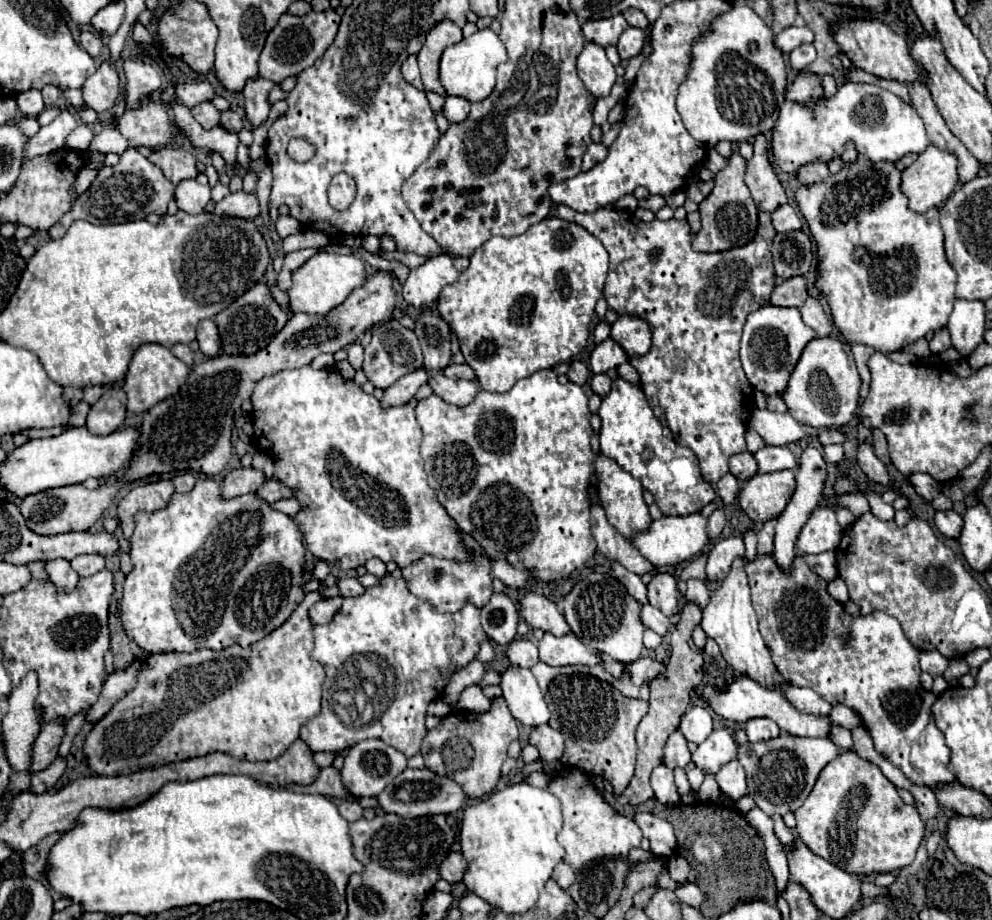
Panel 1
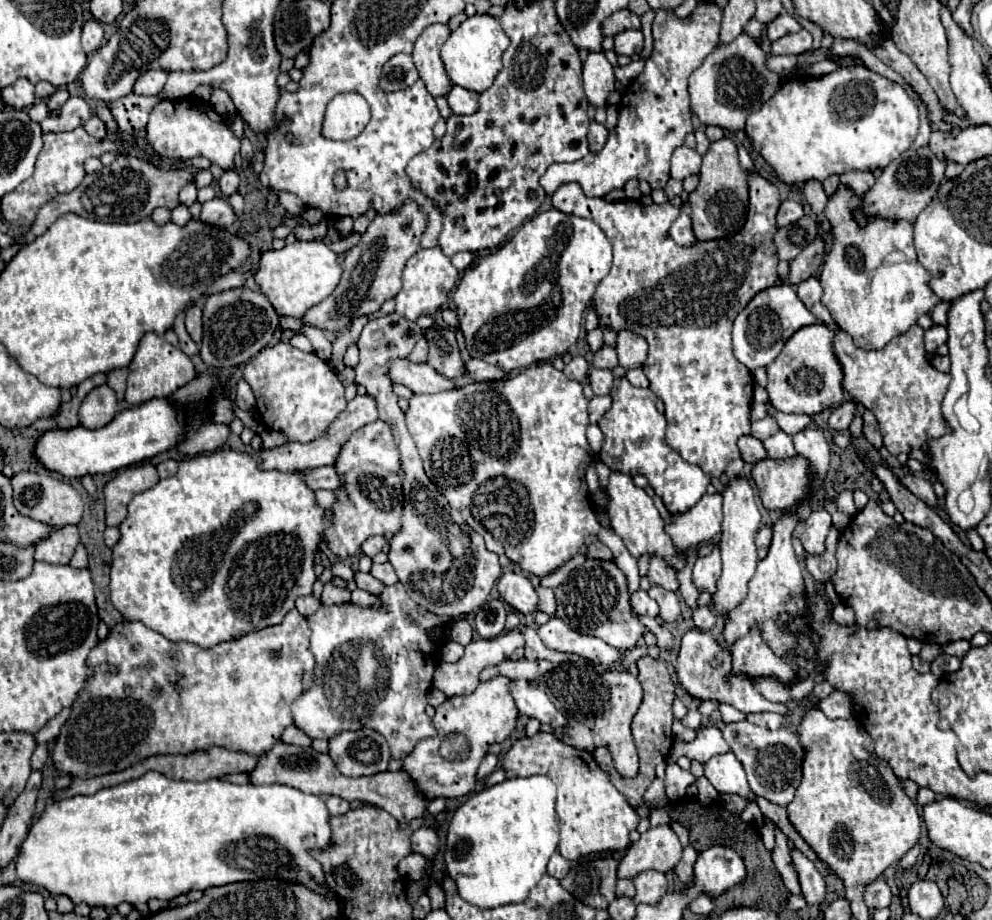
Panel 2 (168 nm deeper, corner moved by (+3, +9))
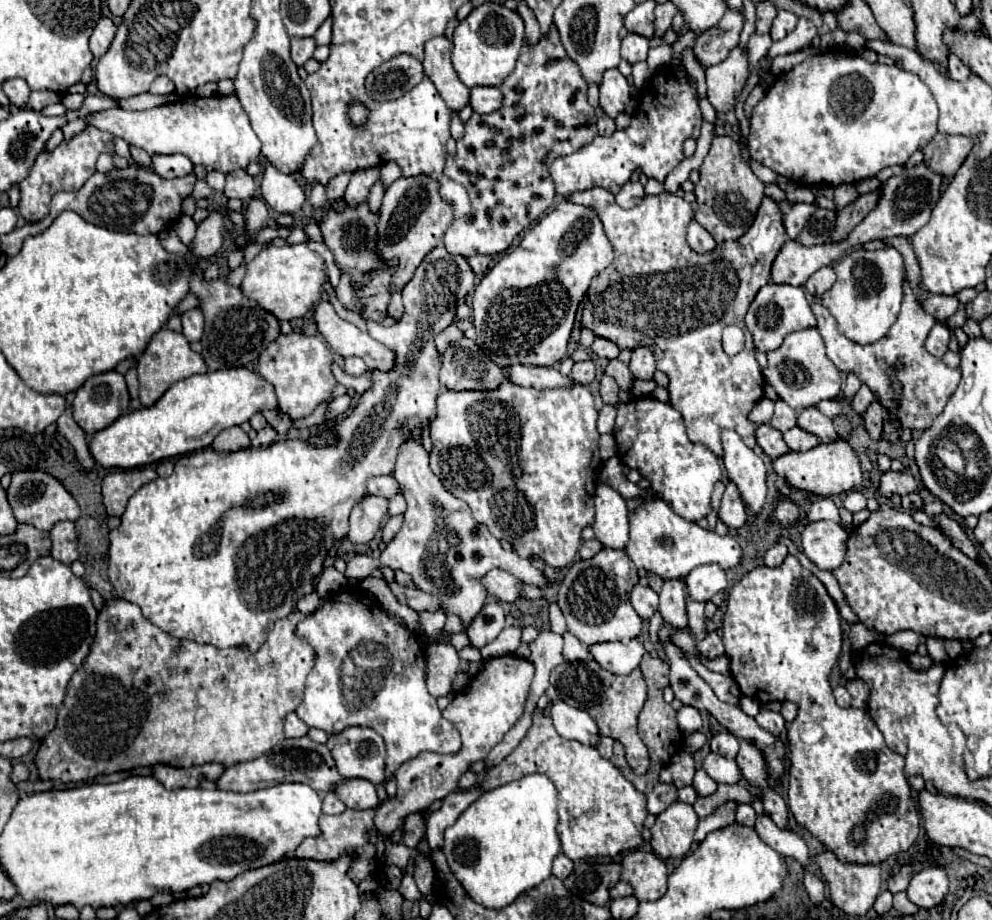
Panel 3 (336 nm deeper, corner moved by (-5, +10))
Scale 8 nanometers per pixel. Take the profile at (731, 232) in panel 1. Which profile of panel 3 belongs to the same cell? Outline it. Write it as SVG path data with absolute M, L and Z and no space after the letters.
M716 136L700 168L700 180L694 188L694 194L698 202L698 212L694 220L700 226L704 226L716 242L724 242L724 240L738 240L742 234L748 232L758 212L758 206L764 198L764 184L740 158L738 142L732 140L730 136Z

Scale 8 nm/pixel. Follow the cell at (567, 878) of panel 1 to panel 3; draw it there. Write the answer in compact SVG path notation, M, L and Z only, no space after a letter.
M560 852L560 854L554 858L554 868L552 868L552 874L554 874L556 878L564 880L570 872L572 872L572 860Z

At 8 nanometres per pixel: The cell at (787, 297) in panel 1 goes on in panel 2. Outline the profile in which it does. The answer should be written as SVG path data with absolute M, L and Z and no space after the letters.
M814 239L804 251L800 251L800 255L796 259L790 261L790 271L788 271L788 279L784 279L786 285L798 285L804 279L810 279L818 267L822 265L826 253L826 245L822 239Z

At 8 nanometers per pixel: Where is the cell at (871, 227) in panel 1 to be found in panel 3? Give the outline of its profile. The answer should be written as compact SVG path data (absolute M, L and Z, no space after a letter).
M864 248L852 250L836 266L838 280L830 290L820 296L820 304L830 310L836 318L840 332L858 344L878 342L888 328L896 322L902 302L902 280L904 280L904 260L894 248L868 252Z

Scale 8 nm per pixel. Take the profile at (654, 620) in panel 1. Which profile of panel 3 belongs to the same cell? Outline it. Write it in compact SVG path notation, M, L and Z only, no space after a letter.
M636 584L636 586L632 588L630 602L632 602L634 610L636 610L644 620L650 620L652 614L658 610L658 594L656 594L652 588L644 588L644 586L640 586L640 584Z

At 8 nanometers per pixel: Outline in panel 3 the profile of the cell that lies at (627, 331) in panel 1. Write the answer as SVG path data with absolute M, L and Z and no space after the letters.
M638 346L632 350L632 360L630 360L630 370L634 378L638 380L652 380L652 374L656 372L656 360L650 348Z

